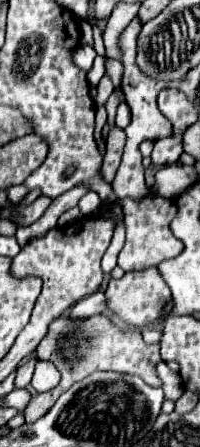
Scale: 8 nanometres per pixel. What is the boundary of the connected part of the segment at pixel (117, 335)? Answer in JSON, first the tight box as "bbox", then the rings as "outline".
{"bbox":[23,311,161,423],"outline":[[[65,311],[49,325],[49,331],[41,339],[39,347],[35,349],[35,355],[41,361],[51,361],[59,369],[61,383],[47,393],[37,393],[31,397],[31,401],[23,409],[25,423],[35,423],[37,419],[41,419],[55,405],[55,401],[59,399],[59,395],[63,391],[67,391],[73,383],[77,383],[79,379],[85,379],[87,375],[91,375],[95,371],[133,373],[133,375],[139,375],[147,385],[161,387],[161,379],[157,377],[157,371],[155,371],[157,363],[161,361],[159,343],[147,345],[139,331],[135,331],[135,329],[123,331],[101,313],[87,317],[87,319],[71,319],[69,311]]]}

